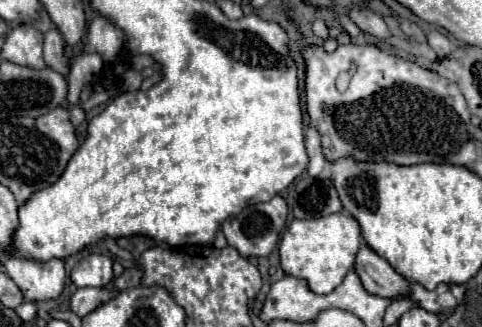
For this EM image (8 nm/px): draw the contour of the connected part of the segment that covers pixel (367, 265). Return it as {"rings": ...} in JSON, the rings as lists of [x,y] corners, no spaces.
{"rings":[[[363,243],[357,251],[355,271],[363,287],[373,295],[395,297],[395,295],[407,293],[409,289],[409,283],[401,275],[397,275],[389,267],[389,263],[383,257],[379,257],[367,243]]]}

